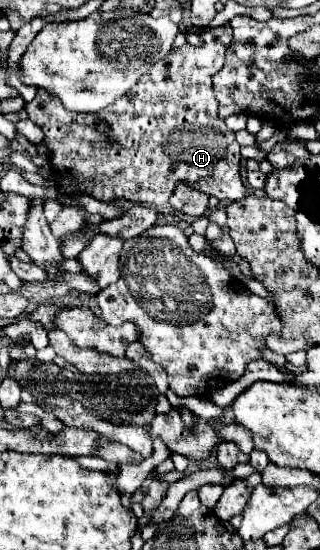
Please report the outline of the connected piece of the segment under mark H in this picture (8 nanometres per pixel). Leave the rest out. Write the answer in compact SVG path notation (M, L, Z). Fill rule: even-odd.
M229 23L221 27L203 29L199 33L203 45L201 47L173 47L161 63L147 67L145 75L137 83L135 93L117 99L117 103L105 107L105 111L93 113L73 113L67 111L51 93L43 89L37 91L31 103L25 103L25 111L33 123L37 123L45 139L43 143L49 149L49 163L51 175L63 195L85 193L99 201L113 201L113 199L131 199L139 201L147 207L159 207L169 201L175 187L183 181L189 183L193 189L213 195L221 201L237 201L245 197L245 185L239 175L239 143L235 141L235 133L227 129L225 121L217 115L217 101L213 97L211 77L223 67L225 53L233 39L233 29ZM105 119L111 125L111 133L101 135L95 129L95 121Z

